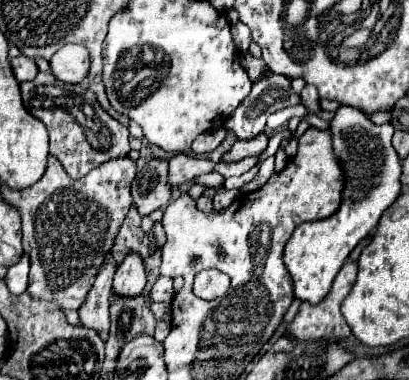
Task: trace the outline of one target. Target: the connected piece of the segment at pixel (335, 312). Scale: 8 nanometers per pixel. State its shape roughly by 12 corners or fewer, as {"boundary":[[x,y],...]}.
{"boundary":[[347,259],[321,305],[303,301],[287,333],[305,341],[349,337],[341,303],[357,275]]}

